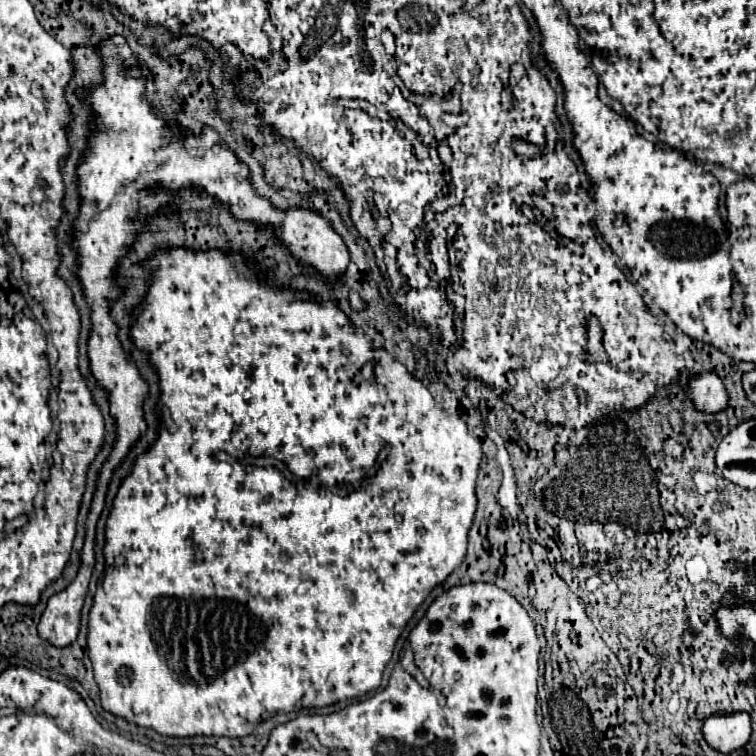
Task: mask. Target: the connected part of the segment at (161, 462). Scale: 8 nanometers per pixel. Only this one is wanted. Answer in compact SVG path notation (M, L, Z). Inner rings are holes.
M175 249L171 253L157 253L157 257L147 263L147 267L153 269L153 285L149 287L149 299L143 305L143 309L139 311L139 319L137 319L135 327L131 329L131 339L135 341L137 347L147 349L151 353L151 363L157 367L157 373L161 379L161 403L165 407L169 407L173 423L177 425L177 429L175 431L163 429L159 433L159 439L155 441L155 445L135 461L133 473L121 483L117 497L115 497L115 503L113 503L113 509L111 509L111 515L107 519L105 573L103 573L103 579L99 581L99 587L95 593L95 603L93 603L91 613L89 613L89 635L87 635L87 647L89 647L93 671L95 671L95 681L97 681L99 691L101 691L101 707L105 711L117 715L117 717L123 717L129 723L135 723L135 725L147 727L147 729L155 729L159 735L165 735L165 737L197 737L197 735L247 737L267 717L271 717L275 713L291 713L291 711L303 709L303 699L305 699L305 707L325 707L325 705L331 705L337 701L355 699L355 697L361 697L369 691L375 691L381 685L383 669L389 663L393 649L395 649L395 643L397 643L399 635L403 633L405 625L411 621L411 617L415 615L419 605L427 599L427 595L437 585L441 585L465 557L467 533L469 533L469 527L473 523L475 505L477 505L475 479L477 479L477 469L479 469L479 461L481 461L481 445L477 443L477 439L473 439L467 433L465 419L461 415L449 415L447 411L439 409L435 405L431 393L427 391L427 387L421 381L413 379L401 363L393 361L391 357L387 359L381 353L375 357L375 351L367 343L363 333L355 331L353 325L349 323L349 319L343 313L335 311L333 303L327 303L327 305L311 303L309 295L305 295L305 293L297 293L297 291L289 291L289 289L287 291L271 289L271 287L263 285L259 281L259 277L247 269L247 259L243 255L225 255L221 251L191 253L185 249ZM371 359L375 359L373 379L365 381L365 379L361 379L361 369Z

